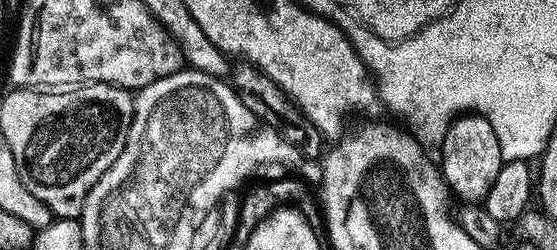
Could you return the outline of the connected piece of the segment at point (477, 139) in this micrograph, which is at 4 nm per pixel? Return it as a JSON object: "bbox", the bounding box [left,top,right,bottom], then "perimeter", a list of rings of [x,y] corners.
{"bbox":[438,113,505,204],"perimeter":[[[467,113],[456,117],[448,126],[444,141],[439,143],[440,160],[438,167],[447,183],[449,191],[456,194],[464,204],[483,203],[486,192],[490,192],[490,184],[494,184],[494,176],[504,167],[505,159],[502,148],[498,144],[498,136],[494,136],[494,128],[480,114]]]}

